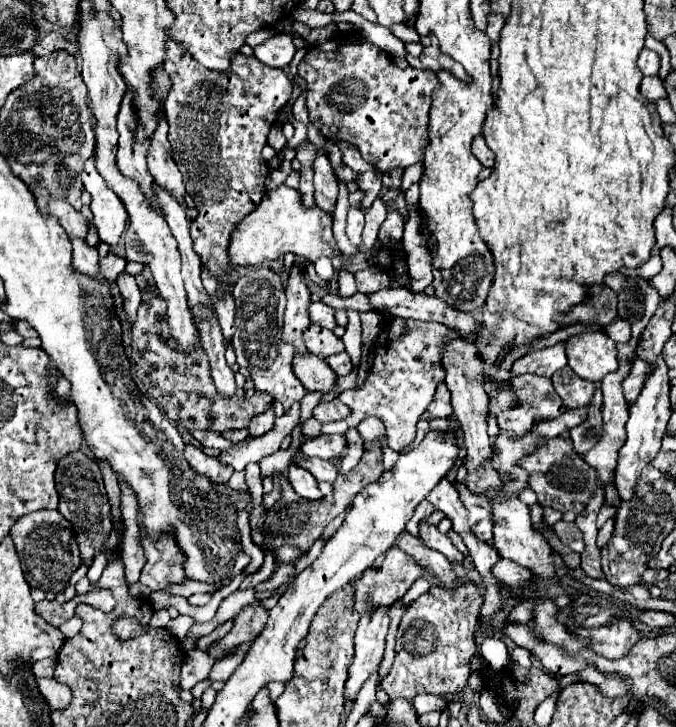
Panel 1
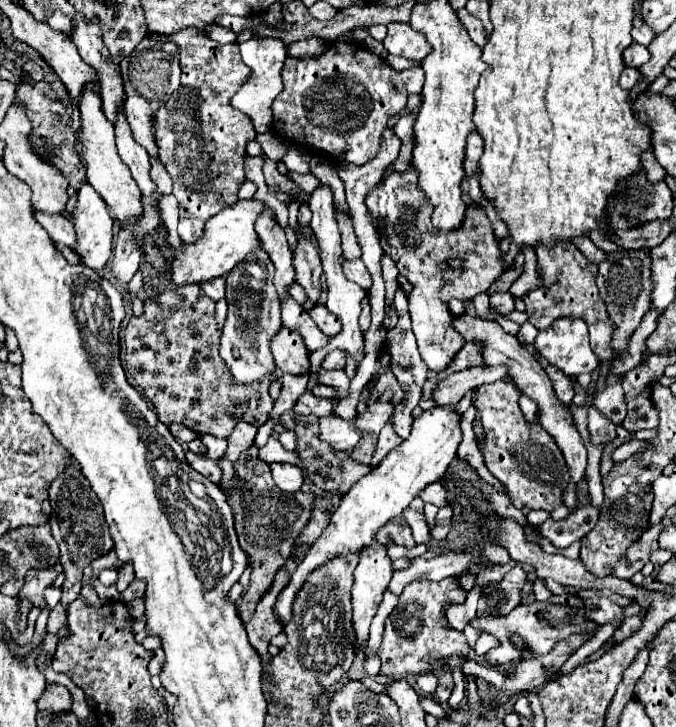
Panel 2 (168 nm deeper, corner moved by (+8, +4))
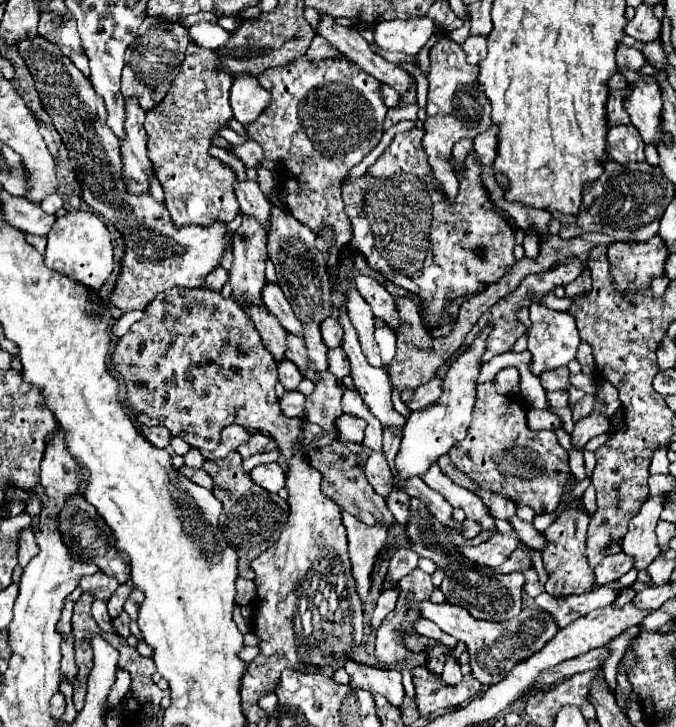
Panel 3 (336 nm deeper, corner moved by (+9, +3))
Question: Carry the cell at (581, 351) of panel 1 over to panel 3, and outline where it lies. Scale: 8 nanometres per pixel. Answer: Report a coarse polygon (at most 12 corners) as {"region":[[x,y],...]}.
{"region":[[532,303],[528,351],[534,375],[576,359],[570,313]]}

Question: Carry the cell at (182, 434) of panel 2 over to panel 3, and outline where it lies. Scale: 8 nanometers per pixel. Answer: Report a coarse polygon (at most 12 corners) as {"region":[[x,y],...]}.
{"region":[[140,427],[146,439],[166,449],[172,433],[166,427]]}

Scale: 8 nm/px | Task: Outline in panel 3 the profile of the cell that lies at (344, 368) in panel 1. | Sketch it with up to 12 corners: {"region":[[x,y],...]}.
{"region":[[344,349],[328,351],[328,371],[336,379],[350,373]]}

